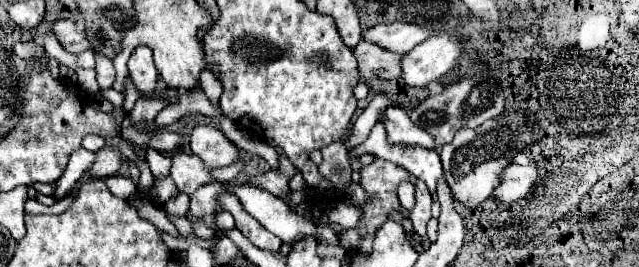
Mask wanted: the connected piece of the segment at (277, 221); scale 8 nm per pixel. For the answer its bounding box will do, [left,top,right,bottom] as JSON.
[229,185,319,243]

